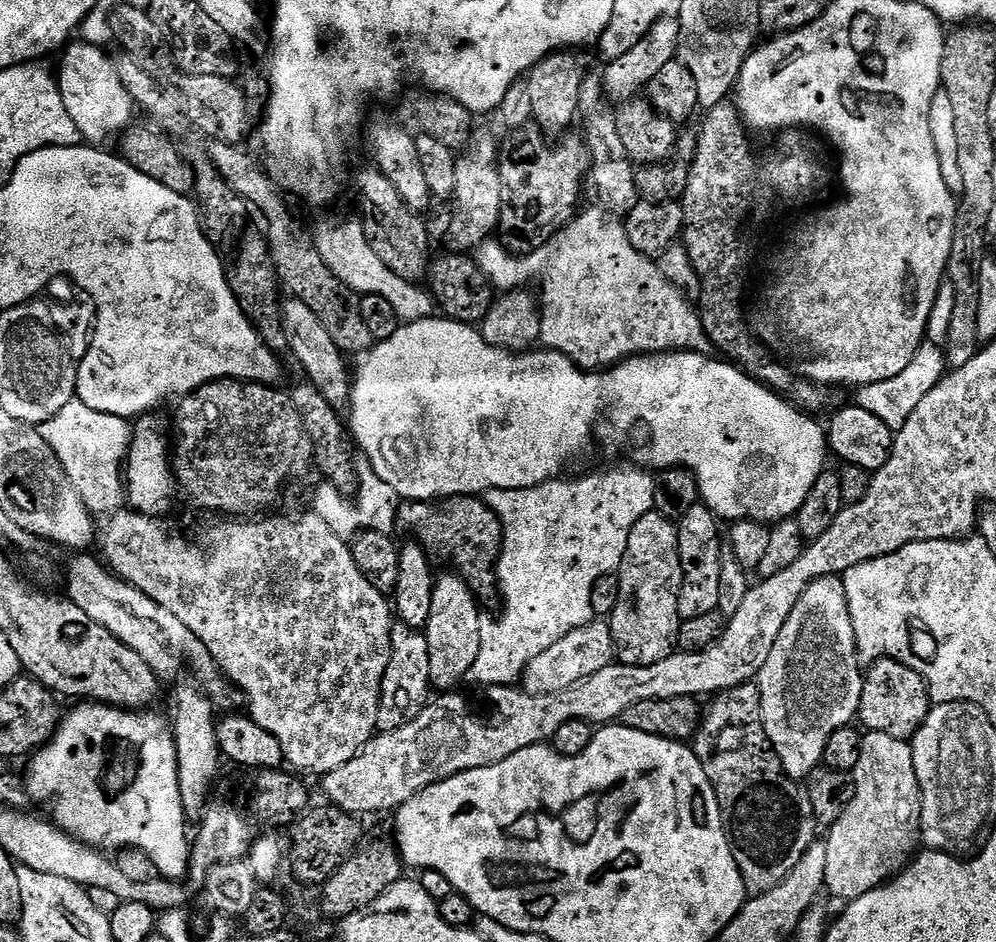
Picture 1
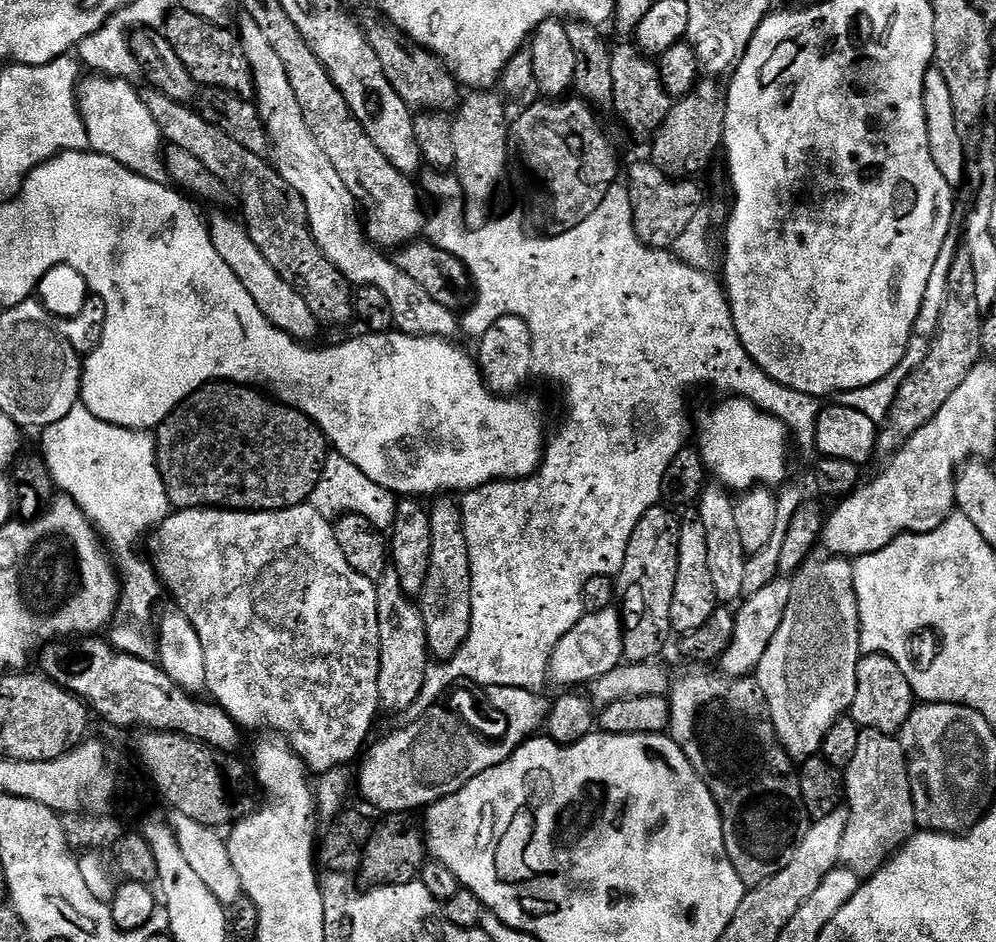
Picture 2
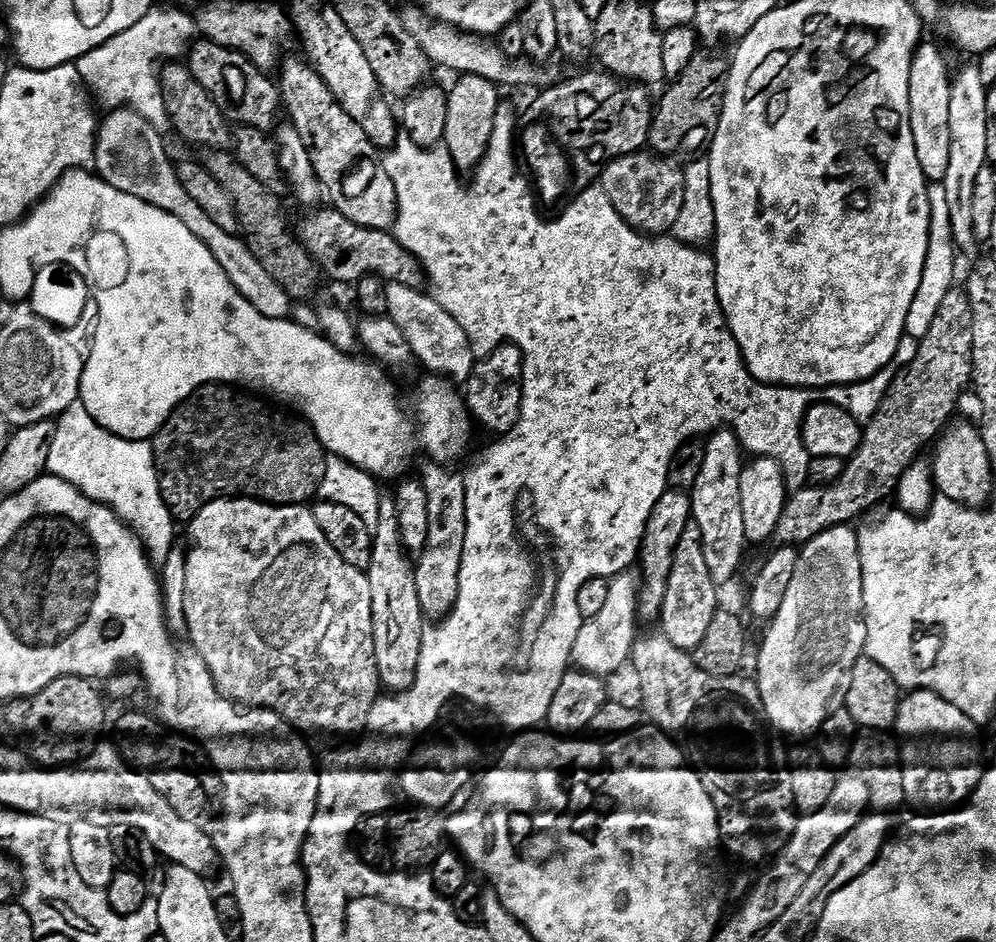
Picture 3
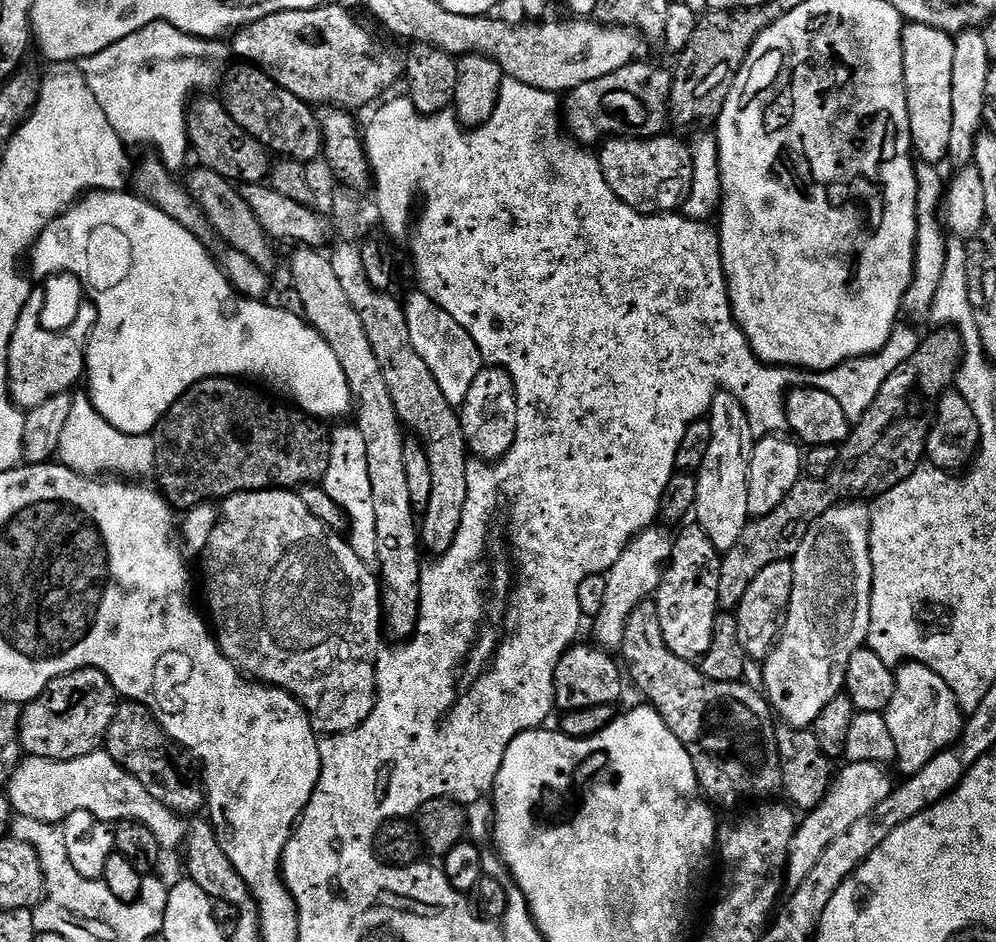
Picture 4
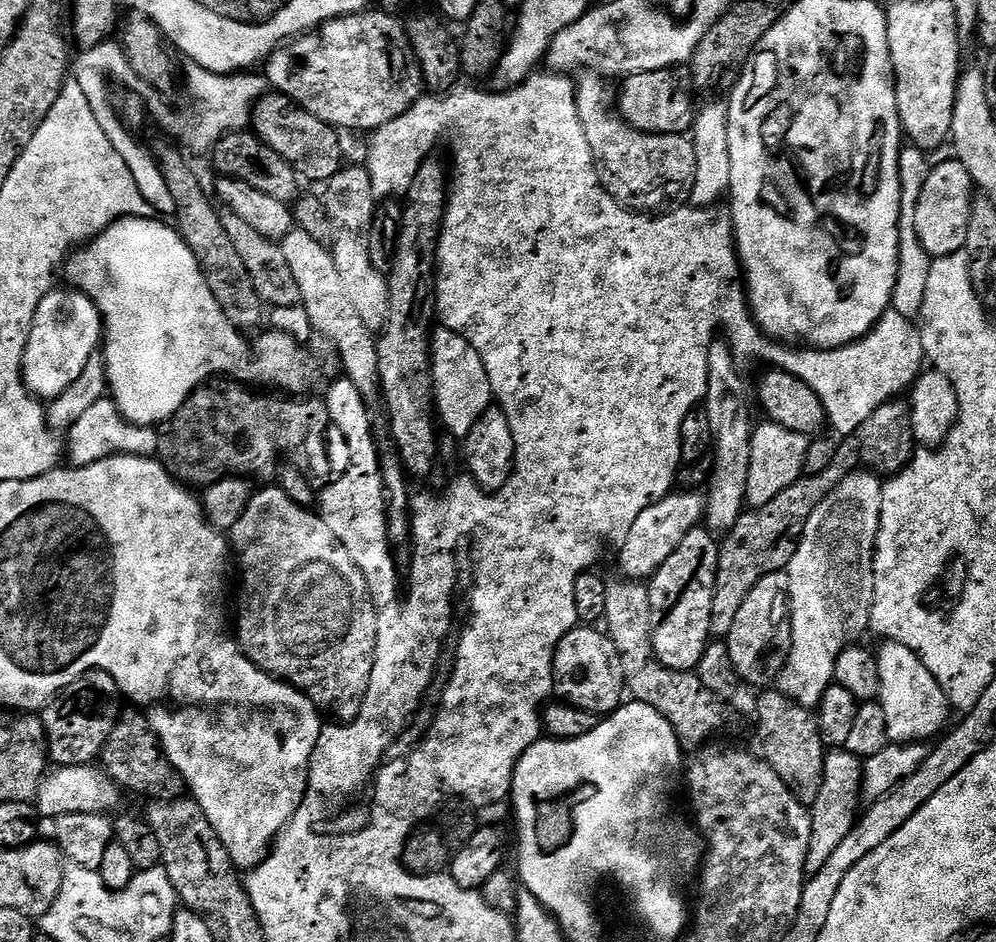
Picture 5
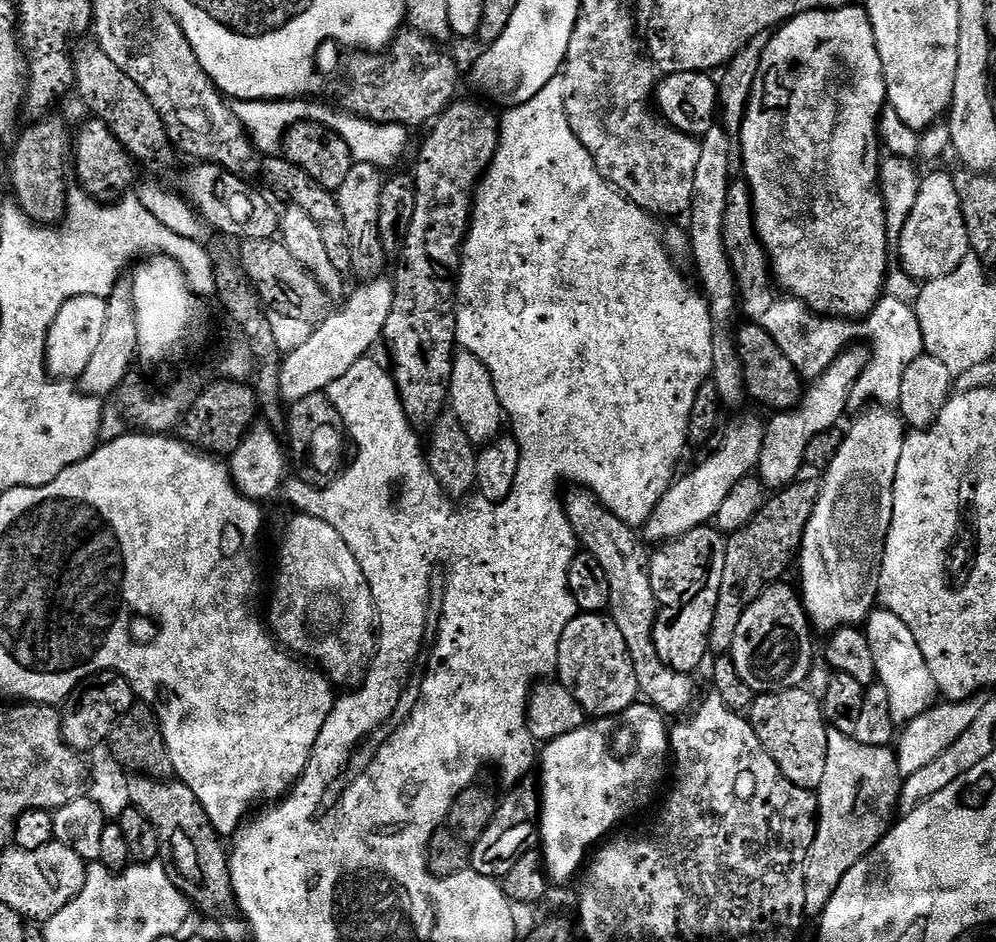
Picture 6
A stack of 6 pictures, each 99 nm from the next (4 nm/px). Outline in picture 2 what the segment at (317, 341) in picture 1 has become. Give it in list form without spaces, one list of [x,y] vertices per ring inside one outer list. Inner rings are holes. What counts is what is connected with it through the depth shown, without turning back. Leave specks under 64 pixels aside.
[[[216,212],[212,217],[207,217],[206,223],[214,242],[214,250],[218,250],[222,262],[226,262],[230,270],[234,270],[238,282],[246,286],[258,310],[262,310],[262,314],[275,328],[281,328],[283,332],[301,342],[315,341],[312,339],[319,334],[320,328],[322,329],[316,313],[310,310],[310,306],[306,306],[306,298],[302,298],[302,294],[298,294],[292,284],[287,284],[278,274],[278,270],[274,270],[274,266],[266,262],[266,258],[262,258],[262,250],[254,246],[247,227],[237,217],[236,220],[224,212]]]

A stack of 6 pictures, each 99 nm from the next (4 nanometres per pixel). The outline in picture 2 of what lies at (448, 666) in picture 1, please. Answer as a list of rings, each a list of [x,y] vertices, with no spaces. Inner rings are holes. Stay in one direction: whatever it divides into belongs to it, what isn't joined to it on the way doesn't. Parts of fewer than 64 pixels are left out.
[[[440,494],[431,501],[430,570],[418,597],[429,653],[440,662],[453,656],[466,642],[472,618],[472,567],[464,533],[464,513],[461,505],[452,500],[455,499],[451,495]]]

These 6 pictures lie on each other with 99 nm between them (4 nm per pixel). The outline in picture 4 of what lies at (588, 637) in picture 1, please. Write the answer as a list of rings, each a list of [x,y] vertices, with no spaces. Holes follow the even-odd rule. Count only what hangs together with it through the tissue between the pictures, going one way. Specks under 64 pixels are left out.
[[[660,526],[646,528],[637,536],[632,537],[628,548],[618,558],[618,562],[614,562],[614,566],[608,569],[606,573],[606,598],[602,602],[602,610],[594,617],[594,624],[596,624],[595,643],[599,647],[605,650],[623,649],[628,616],[634,614],[634,610],[639,604],[655,597],[656,591],[660,589],[662,569],[666,562],[672,558],[673,543],[673,537],[667,536],[660,529]]]

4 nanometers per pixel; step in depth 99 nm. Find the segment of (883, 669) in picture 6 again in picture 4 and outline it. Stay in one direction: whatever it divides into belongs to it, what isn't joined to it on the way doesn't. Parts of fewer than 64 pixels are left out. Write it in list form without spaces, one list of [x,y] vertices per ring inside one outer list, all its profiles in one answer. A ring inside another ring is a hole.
[[[911,662],[899,665],[894,698],[883,715],[894,738],[895,763],[904,767],[905,777],[921,772],[940,752],[953,747],[966,723],[965,713],[961,712],[950,686],[926,666]]]

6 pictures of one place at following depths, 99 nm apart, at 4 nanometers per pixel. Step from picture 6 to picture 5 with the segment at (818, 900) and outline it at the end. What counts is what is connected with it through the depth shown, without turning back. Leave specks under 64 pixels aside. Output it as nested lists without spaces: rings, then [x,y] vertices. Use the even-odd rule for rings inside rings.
[[[832,750],[825,755],[822,790],[818,790],[818,798],[810,805],[812,837],[810,838],[810,850],[806,854],[804,863],[805,873],[811,874],[822,870],[822,866],[826,866],[826,858],[830,858],[834,850],[838,850],[842,840],[856,827],[858,813],[862,808],[863,786],[864,766],[861,757],[847,750]]]

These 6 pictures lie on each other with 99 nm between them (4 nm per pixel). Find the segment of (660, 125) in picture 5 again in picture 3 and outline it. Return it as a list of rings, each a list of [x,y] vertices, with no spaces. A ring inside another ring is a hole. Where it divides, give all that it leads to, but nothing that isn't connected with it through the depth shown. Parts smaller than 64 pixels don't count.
[[[603,70],[584,72],[569,80],[545,87],[544,92],[528,109],[522,112],[522,152],[528,155],[528,164],[540,175],[546,187],[560,184],[567,174],[579,186],[592,186],[601,179],[609,160],[629,156],[641,151],[648,143],[654,100],[648,97],[649,89],[643,84],[625,82]]]

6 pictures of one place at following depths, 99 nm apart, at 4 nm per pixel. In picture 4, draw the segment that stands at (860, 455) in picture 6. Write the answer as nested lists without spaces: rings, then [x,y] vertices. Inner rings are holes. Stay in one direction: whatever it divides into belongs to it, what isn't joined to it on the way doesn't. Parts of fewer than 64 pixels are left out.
[[[841,502],[828,510],[812,524],[791,561],[794,586],[788,616],[779,642],[762,664],[766,699],[787,727],[808,730],[815,725],[818,714],[844,692],[850,654],[867,645],[872,605],[872,513],[864,504]]]

